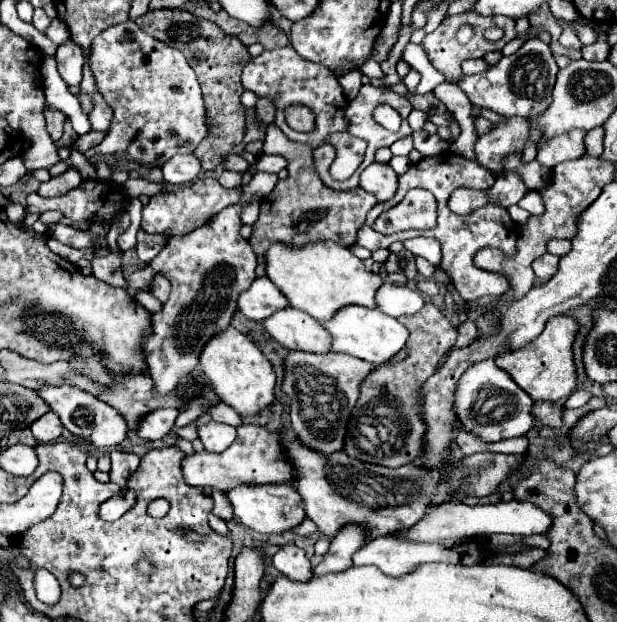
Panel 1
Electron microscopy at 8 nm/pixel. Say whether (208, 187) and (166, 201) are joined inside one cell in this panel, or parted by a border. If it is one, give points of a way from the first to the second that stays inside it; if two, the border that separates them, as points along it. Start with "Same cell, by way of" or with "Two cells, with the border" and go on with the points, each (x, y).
Same cell, by way of (213, 197), (194, 213), (175, 214)

